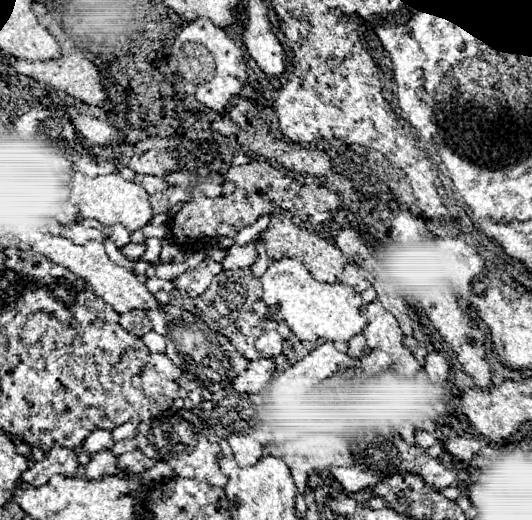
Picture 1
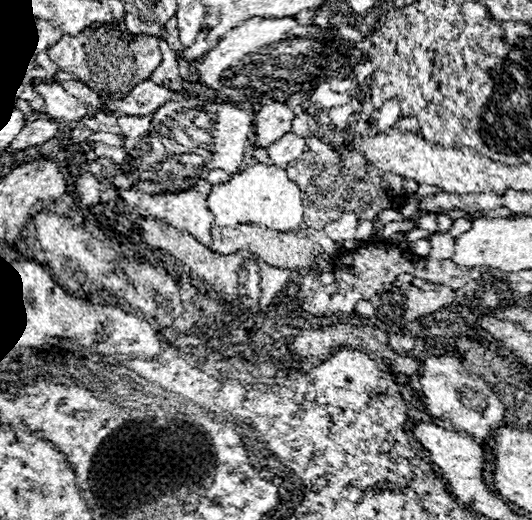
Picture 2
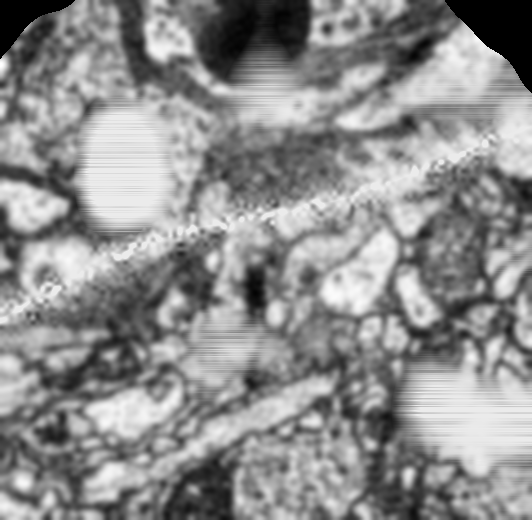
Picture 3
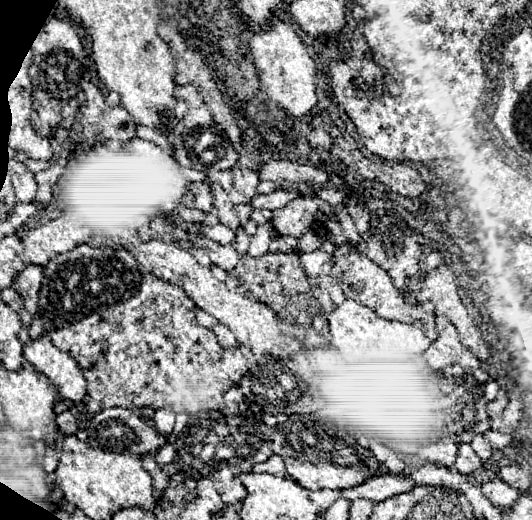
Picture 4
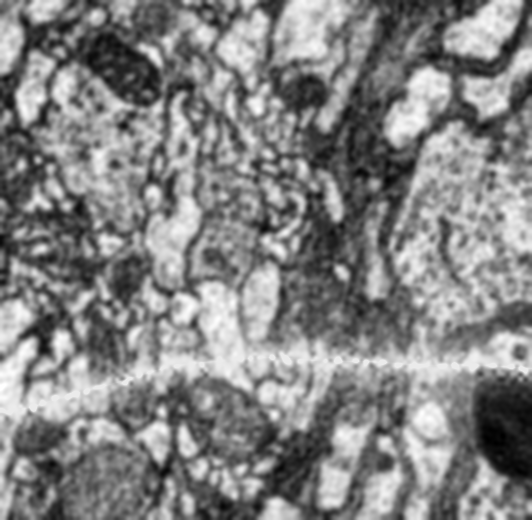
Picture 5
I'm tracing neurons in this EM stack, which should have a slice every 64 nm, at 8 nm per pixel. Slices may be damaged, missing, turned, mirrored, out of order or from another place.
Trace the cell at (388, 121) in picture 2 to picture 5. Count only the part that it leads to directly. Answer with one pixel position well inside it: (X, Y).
(154, 198)

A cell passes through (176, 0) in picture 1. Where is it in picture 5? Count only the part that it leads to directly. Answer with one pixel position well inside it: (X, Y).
(480, 36)

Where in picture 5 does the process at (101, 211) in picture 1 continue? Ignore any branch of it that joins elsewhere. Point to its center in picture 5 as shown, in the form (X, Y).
(242, 46)

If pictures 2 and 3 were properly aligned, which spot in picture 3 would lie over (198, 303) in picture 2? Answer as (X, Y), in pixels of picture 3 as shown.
(332, 178)

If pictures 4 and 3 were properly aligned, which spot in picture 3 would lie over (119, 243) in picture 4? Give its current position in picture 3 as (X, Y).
(173, 467)

